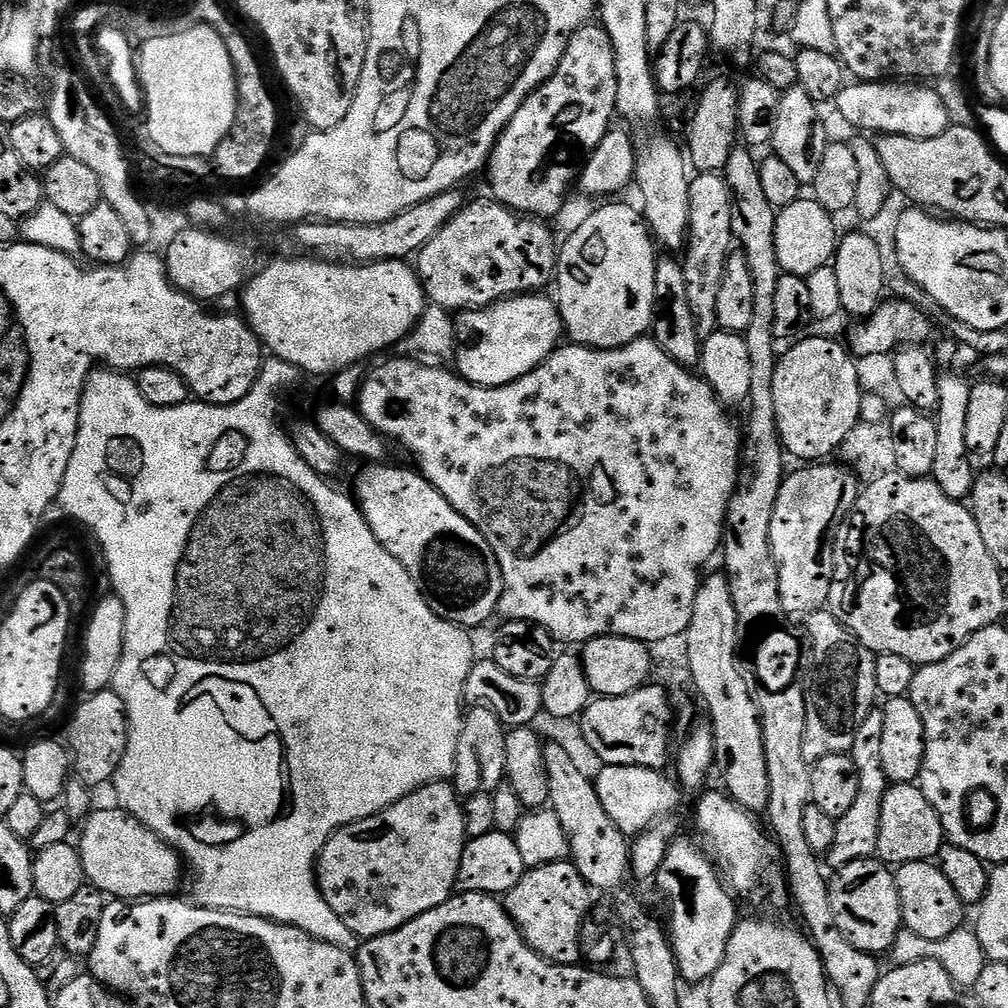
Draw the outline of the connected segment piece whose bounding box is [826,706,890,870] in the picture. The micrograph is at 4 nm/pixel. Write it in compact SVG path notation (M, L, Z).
M883 707L873 708L870 714L866 714L866 722L858 726L858 734L854 734L854 746L850 755L854 766L858 766L858 798L854 801L854 806L850 806L850 810L846 810L844 817L837 823L836 841L832 849L826 853L827 863L832 863L833 869L836 870L845 868L855 860L866 860L876 856L882 818L882 798L890 787L886 770L882 770L883 717Z

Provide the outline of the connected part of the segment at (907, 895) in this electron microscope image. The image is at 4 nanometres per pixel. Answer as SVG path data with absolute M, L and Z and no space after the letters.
M926 860L899 865L894 872L900 895L900 918L903 927L914 930L922 938L946 938L965 923L966 905L954 894L946 874L935 864Z

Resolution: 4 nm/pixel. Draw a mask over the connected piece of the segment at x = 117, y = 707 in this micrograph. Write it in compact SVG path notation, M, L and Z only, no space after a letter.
M114 690L93 692L76 708L68 724L67 747L74 772L81 783L87 786L104 784L115 777L118 766L126 754L128 745L128 715L122 698Z

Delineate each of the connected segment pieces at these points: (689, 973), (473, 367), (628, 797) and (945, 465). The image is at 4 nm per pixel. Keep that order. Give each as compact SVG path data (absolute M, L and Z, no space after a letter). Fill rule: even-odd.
M680 836L669 843L666 858L662 858L662 866L658 866L656 871L654 885L664 895L664 904L668 907L666 931L672 941L680 979L702 983L711 980L718 966L722 966L738 915L736 904L732 901L733 893L726 887L705 849L693 840Z
M544 294L510 296L485 308L459 313L455 321L458 345L454 353L455 367L464 379L484 388L506 386L530 374L556 351L565 335L555 299L547 300Z
M605 764L599 769L600 773L595 773L594 783L598 790L598 798L602 798L602 807L606 809L606 814L610 814L610 818L614 822L614 826L618 826L618 830L622 830L624 835L629 838L635 838L641 832L647 832L653 827L663 816L668 816L680 804L681 789L678 787L675 779L664 777L663 771L655 768L639 768L638 766L614 766L613 764Z
M940 372L938 382L939 408L934 413L936 429L938 430L938 446L934 457L934 470L931 479L942 486L950 498L961 502L967 501L972 495L972 488L976 484L977 469L972 469L973 457L966 446L966 413L970 411L970 394L972 384L964 376L956 372ZM972 459L972 460L971 460Z

